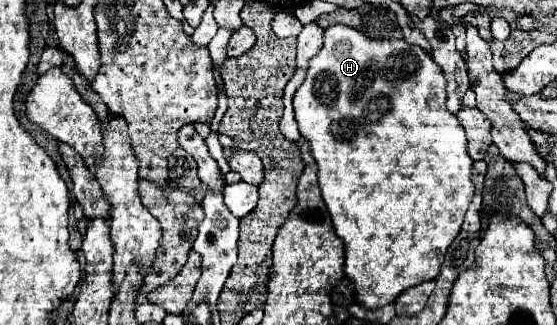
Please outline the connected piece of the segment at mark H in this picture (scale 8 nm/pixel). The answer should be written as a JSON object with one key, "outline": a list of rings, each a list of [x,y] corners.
{"outline":[[[342,23],[332,25],[324,31],[324,47],[316,57],[312,57],[308,65],[308,73],[304,83],[294,95],[294,113],[296,123],[302,133],[310,141],[312,155],[318,163],[318,183],[324,197],[324,203],[332,215],[332,225],[336,229],[336,235],[346,245],[346,277],[356,285],[356,299],[366,309],[378,309],[388,303],[392,303],[402,291],[408,287],[414,287],[422,281],[432,281],[438,277],[446,249],[450,247],[452,239],[460,233],[464,215],[468,205],[474,197],[474,185],[470,179],[472,171],[472,159],[466,153],[466,133],[456,115],[452,115],[446,109],[446,79],[442,75],[442,69],[432,61],[428,53],[424,53],[418,45],[410,45],[404,39],[390,41],[390,39],[368,39],[358,29],[346,27]]]}

